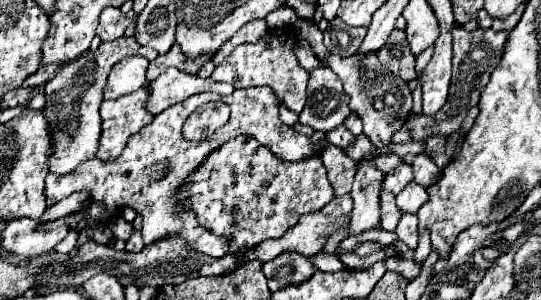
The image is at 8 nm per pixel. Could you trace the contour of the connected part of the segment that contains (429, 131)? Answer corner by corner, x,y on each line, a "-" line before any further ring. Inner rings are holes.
462,28
452,30
454,34
454,58
452,58
452,84
450,84
450,96
448,102
444,104
444,108
434,114
434,116
414,116
406,122
406,128
410,128
414,140
428,140
434,134
442,134
442,136
450,136
452,132
456,132
468,112
470,106
478,104
480,92
484,90
484,86
490,80
492,70
498,66
498,60
502,56
502,46
506,42
506,32
496,32
492,28
478,28
472,32
466,32

